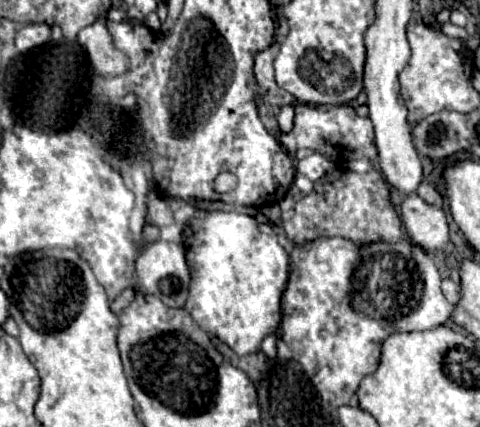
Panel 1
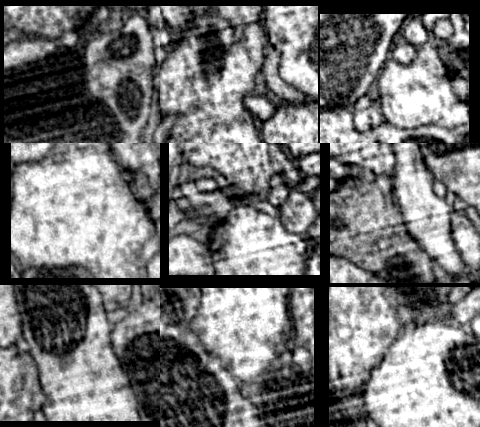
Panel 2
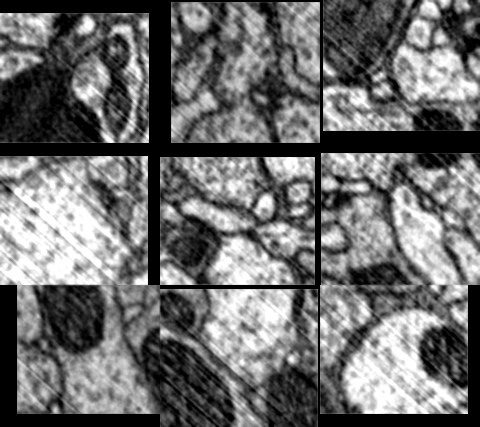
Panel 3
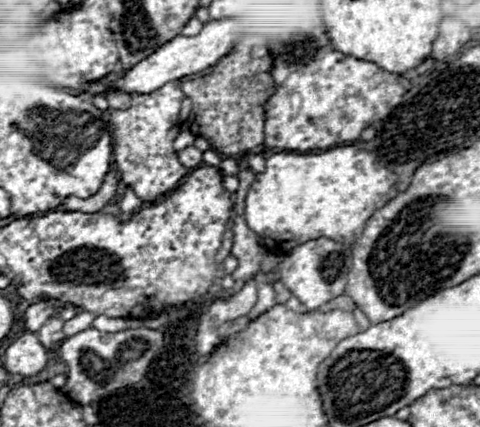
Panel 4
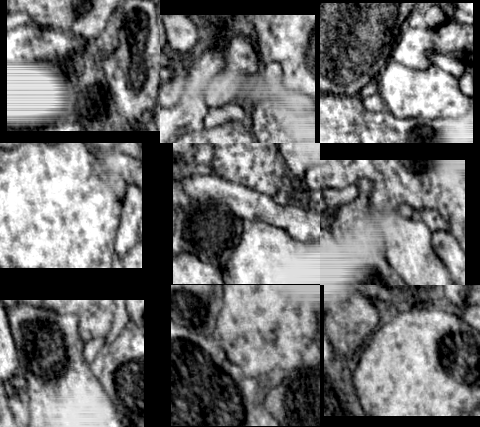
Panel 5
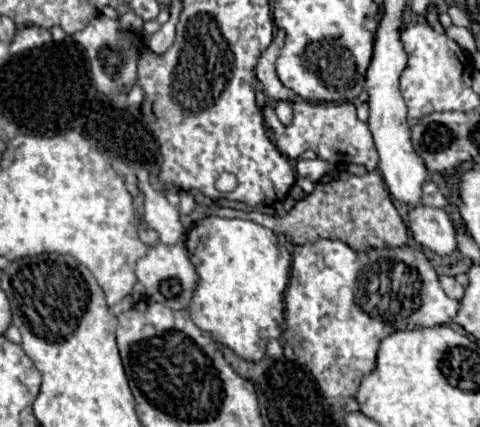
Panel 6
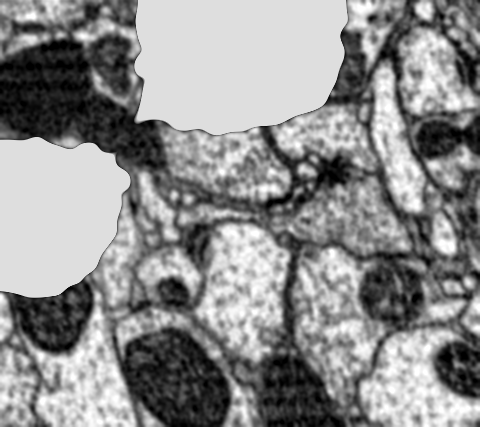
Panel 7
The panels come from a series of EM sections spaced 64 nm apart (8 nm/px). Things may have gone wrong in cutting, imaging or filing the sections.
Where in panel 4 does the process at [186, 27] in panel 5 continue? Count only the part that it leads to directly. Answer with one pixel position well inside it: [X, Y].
[37, 313]

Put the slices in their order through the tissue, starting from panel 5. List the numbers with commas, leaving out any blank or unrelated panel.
5, 3, 2, 4, 7, 6, 1

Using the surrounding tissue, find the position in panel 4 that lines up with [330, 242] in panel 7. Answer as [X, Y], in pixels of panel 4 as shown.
[255, 120]

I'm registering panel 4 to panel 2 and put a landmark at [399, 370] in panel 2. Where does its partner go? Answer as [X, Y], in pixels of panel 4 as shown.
[371, 42]

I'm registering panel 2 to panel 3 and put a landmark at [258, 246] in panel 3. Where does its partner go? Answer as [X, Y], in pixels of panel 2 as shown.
[273, 220]

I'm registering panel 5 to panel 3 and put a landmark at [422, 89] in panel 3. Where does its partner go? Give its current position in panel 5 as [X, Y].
[411, 103]

